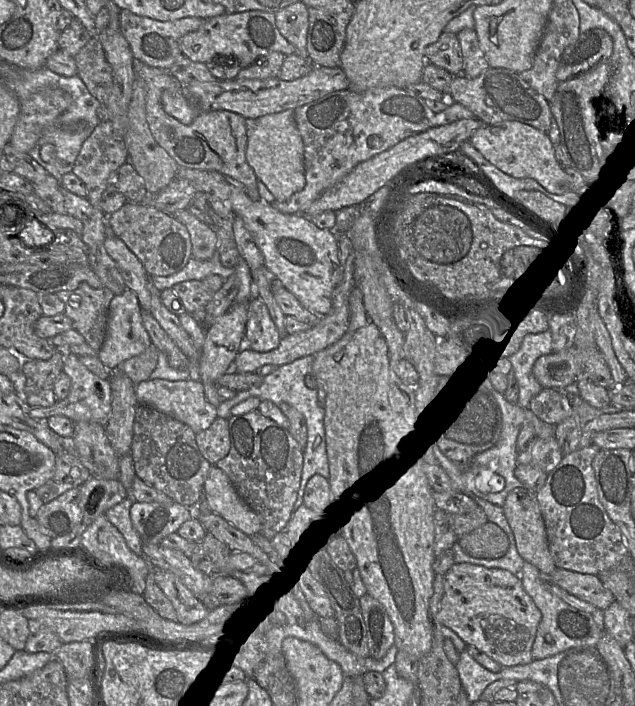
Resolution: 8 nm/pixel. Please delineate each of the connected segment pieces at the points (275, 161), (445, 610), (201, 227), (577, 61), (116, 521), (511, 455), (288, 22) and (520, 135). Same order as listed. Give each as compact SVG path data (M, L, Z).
M294 110L268 114L248 121L246 159L276 200L285 201L305 186L304 149L297 129Z
M455 563L445 574L445 591L437 621L502 667L534 660L532 646L541 617L540 610L523 587L521 575L471 563Z
M187 209L178 210L171 216L187 228L192 244L192 257L198 260L211 258L217 249L217 234L214 229Z
M593 28L579 34L578 38L568 45L559 60L556 70L558 82L574 78L604 62L608 62L613 52L613 40L602 28Z
M127 497L121 503L105 512L105 517L122 536L128 548L136 555L142 555L142 541L130 519L130 509L134 500Z
M495 384L494 390L497 394L497 405L502 414L502 431L498 442L488 450L476 454L468 467L460 469L452 460L436 446L437 463L445 469L449 475L453 491L469 495L473 498L487 500L495 505L504 506L508 494L523 484L515 475L517 467L517 439L525 421L525 408L509 402L504 393L500 392Z
M301 2L291 4L275 13L280 33L297 49L306 50L309 27L308 7Z
M519 121L483 125L475 130L469 142L492 165L514 178L531 178L548 192L563 195L571 189L571 178L555 157L554 145L547 133Z

